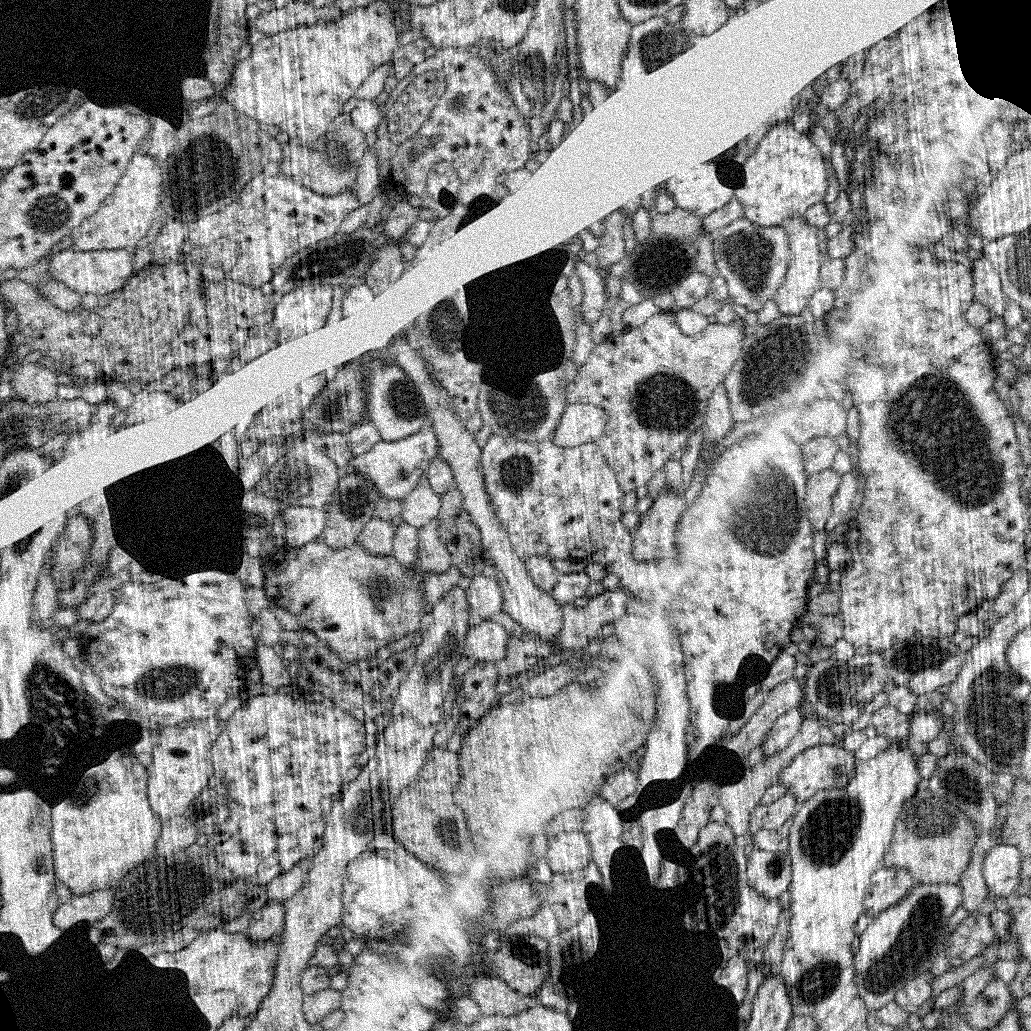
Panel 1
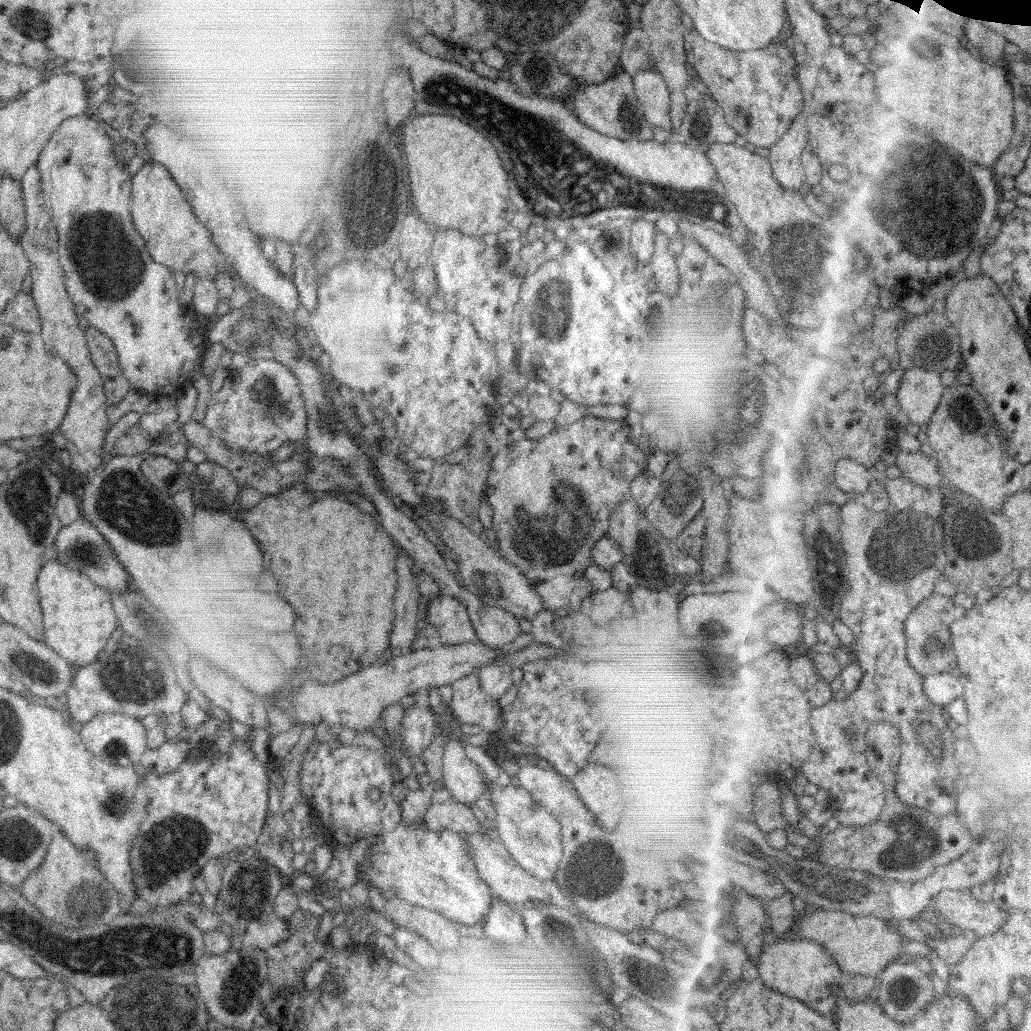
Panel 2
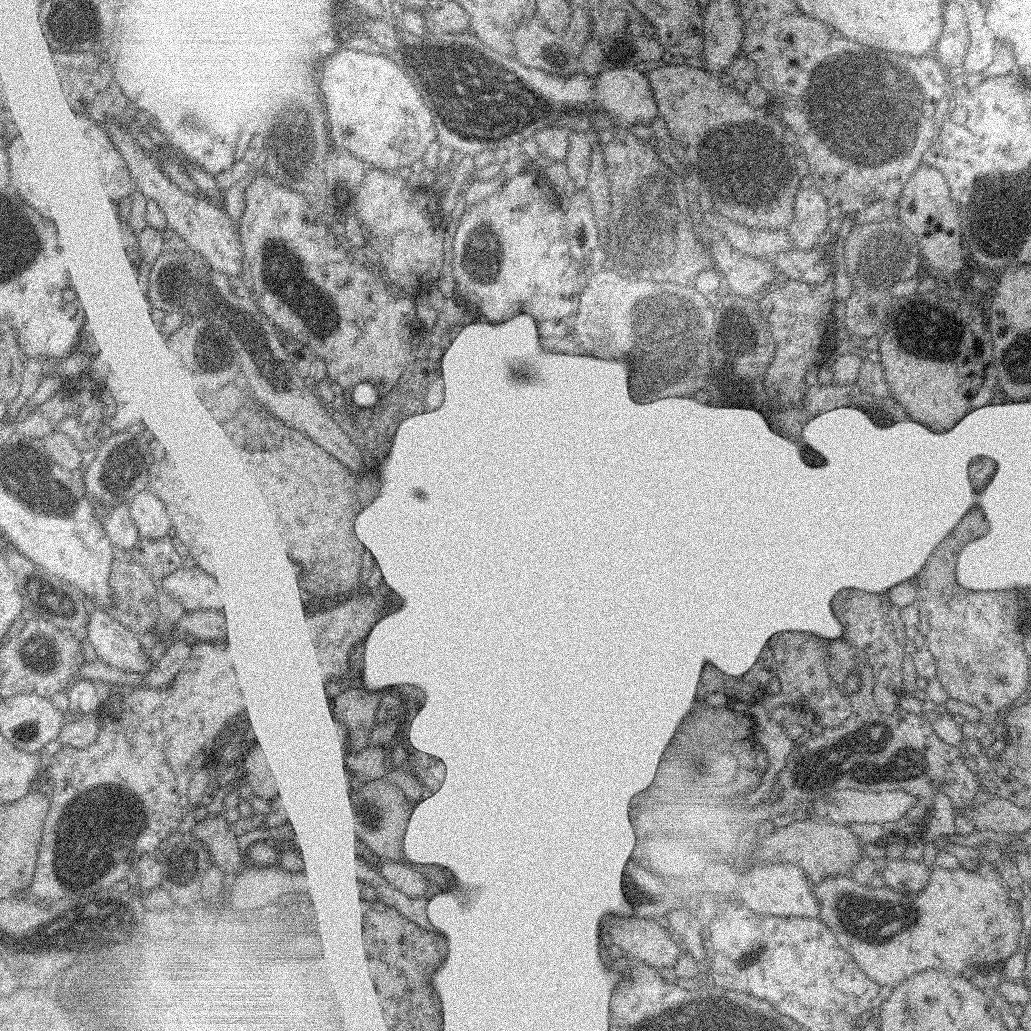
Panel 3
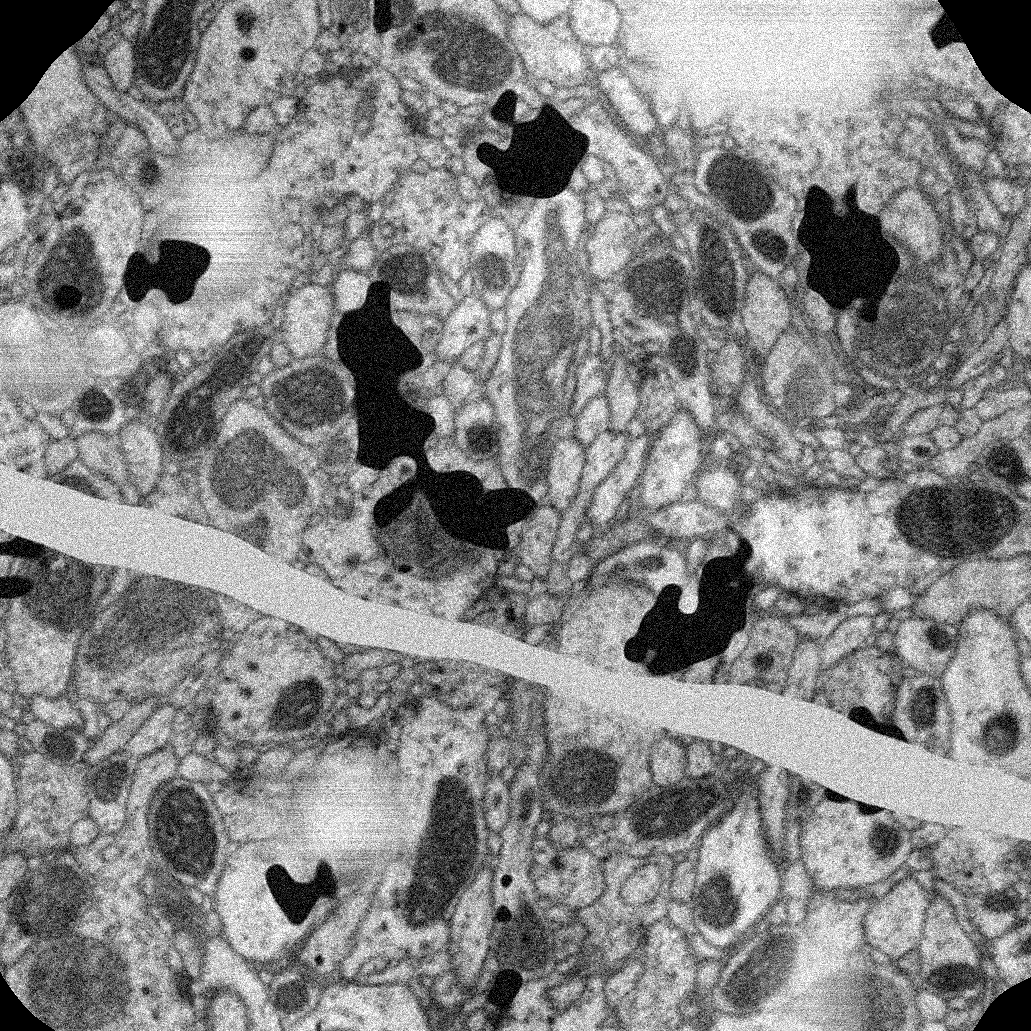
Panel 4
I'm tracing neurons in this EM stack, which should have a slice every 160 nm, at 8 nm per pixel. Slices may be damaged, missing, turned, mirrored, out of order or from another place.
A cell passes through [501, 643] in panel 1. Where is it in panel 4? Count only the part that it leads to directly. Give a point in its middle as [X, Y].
[607, 495]

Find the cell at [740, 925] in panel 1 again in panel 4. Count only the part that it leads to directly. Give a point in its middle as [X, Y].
[864, 681]

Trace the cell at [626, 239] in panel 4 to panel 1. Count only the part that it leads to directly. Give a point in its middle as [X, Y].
[581, 423]

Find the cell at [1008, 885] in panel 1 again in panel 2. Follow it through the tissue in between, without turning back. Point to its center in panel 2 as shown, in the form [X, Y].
[8, 958]

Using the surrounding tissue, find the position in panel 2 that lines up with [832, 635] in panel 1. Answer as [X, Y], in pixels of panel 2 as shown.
[300, 897]

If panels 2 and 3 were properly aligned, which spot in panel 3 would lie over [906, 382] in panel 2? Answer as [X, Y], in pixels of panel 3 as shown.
[844, 296]

